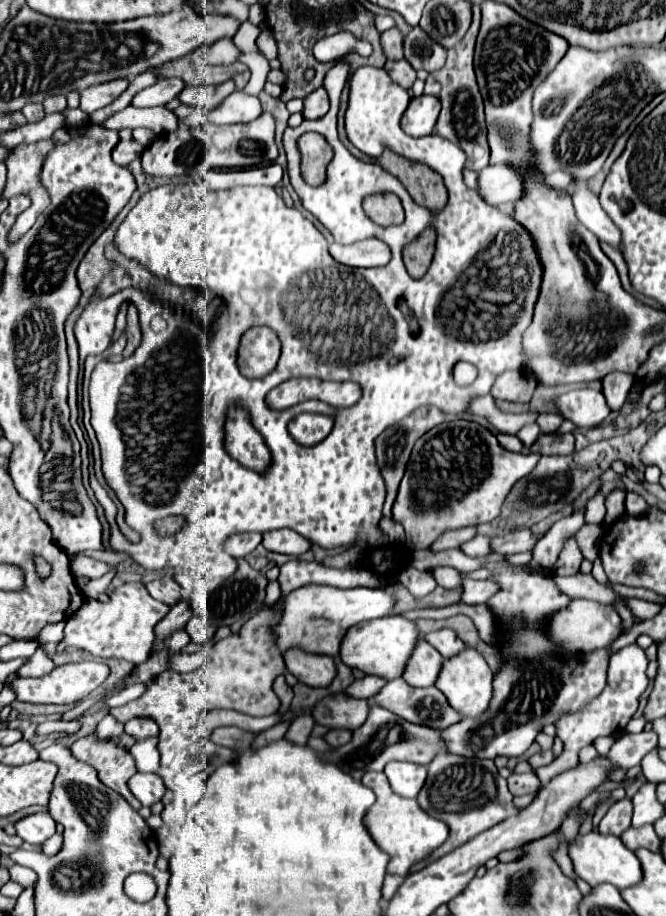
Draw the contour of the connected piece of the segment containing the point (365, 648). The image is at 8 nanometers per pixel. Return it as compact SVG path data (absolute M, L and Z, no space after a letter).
M385 616L377 620L367 620L365 624L355 624L345 634L345 640L341 642L341 662L349 668L357 668L365 674L381 676L385 680L399 678L405 670L405 664L417 644L419 630L411 620L405 620L401 616Z

